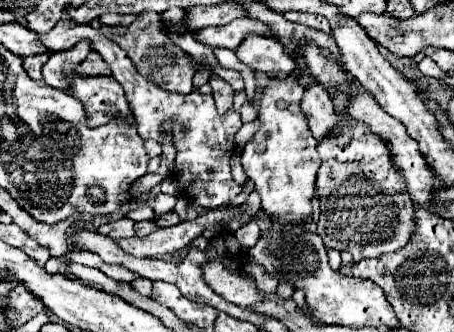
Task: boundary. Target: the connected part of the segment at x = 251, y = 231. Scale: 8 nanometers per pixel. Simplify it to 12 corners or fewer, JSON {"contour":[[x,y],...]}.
{"contour":[[250,221],[236,231],[242,247],[248,249],[260,237],[258,221]]}

